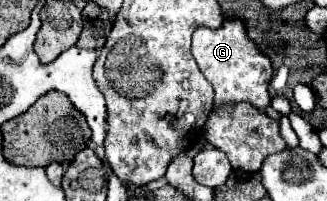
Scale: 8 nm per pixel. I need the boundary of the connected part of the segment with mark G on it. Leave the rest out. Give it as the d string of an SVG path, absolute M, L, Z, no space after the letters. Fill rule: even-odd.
M224 19L222 27L208 29L198 27L192 35L192 55L204 77L214 85L216 103L240 103L248 101L260 111L270 105L268 83L274 75L270 59L256 47L256 43L246 35L242 19Z

